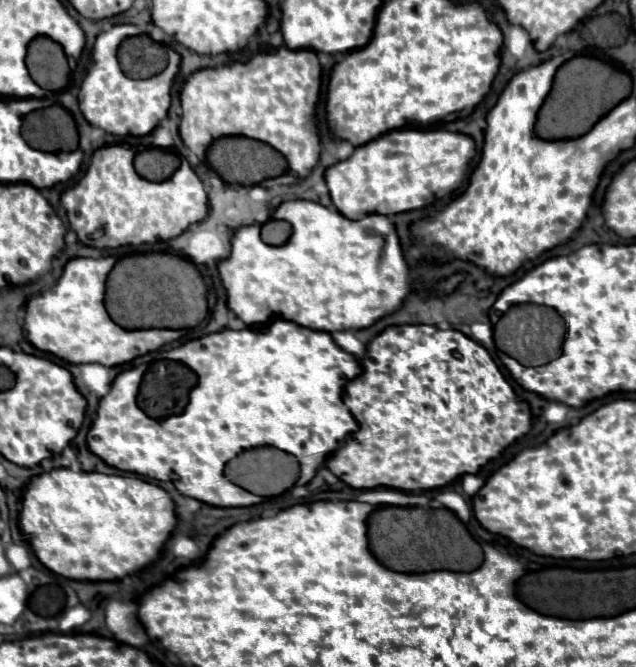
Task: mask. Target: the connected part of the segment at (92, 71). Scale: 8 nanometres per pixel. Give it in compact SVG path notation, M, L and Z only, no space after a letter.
M121 24L97 36L97 42L93 48L93 64L87 70L87 76L83 78L83 84L79 90L79 106L81 106L81 112L85 108L83 116L91 126L97 126L117 136L145 136L167 116L167 110L171 106L171 86L179 72L181 56L175 50L168 48L167 70L147 80L127 78L117 60L117 48L125 38L125 32L141 32L141 30L139 26L133 26L133 24Z

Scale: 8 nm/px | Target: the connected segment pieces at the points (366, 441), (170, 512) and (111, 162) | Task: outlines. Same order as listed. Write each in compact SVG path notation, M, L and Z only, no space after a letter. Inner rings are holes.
M407 324L407 326L389 326L385 328L377 338L373 338L367 346L367 354L361 360L363 372L353 378L345 386L344 402L347 404L348 410L353 414L361 430L357 434L357 438L347 440L339 450L335 450L335 454L329 456L329 460L325 462L325 466L337 476L341 478L345 484L359 488L359 490L371 490L377 486L387 486L387 488L395 488L395 490L405 490L405 492L419 492L419 490L435 490L435 488L445 488L447 484L451 484L453 480L457 480L463 474L477 474L481 466L485 466L489 460L497 458L509 444L513 444L517 438L525 436L531 430L531 408L527 402L519 402L515 390L511 388L511 384L507 382L507 378L501 374L499 366L495 364L495 360L491 358L491 354L475 340L471 340L469 336L465 336L459 330L441 330L437 326L425 326L425 324Z
M57 468L31 478L23 494L21 532L43 566L71 580L121 580L157 562L177 526L175 502L161 486L135 476L107 476L99 472L73 472Z
M126 143L99 148L92 156L87 174L61 196L69 226L83 244L93 248L119 248L125 244L171 240L207 216L207 192L189 162L183 160L181 168L169 180L149 182L133 168L133 156L142 149ZM99 228L105 228L105 234L95 238Z

